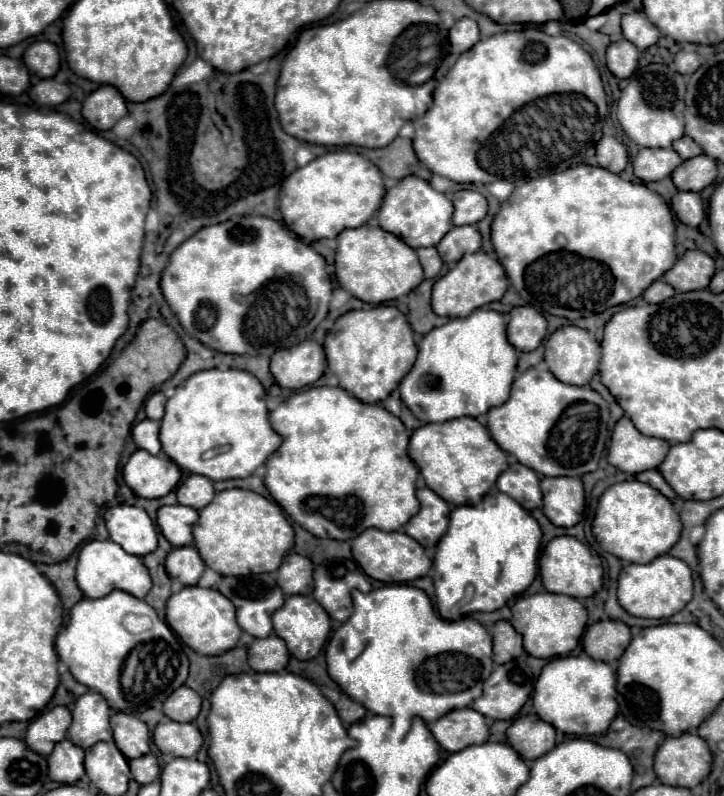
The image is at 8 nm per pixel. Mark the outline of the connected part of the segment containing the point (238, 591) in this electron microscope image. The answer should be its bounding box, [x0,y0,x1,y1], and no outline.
[218,573,284,637]

